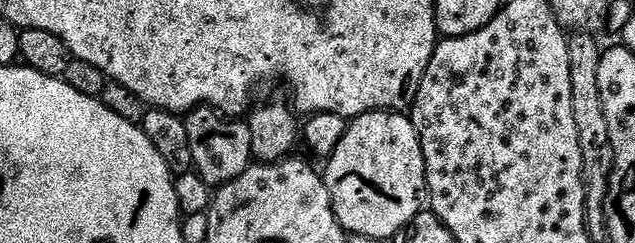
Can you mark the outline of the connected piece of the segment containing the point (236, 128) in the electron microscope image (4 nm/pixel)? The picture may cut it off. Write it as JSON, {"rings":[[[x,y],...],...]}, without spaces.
{"rings":[[[198,106],[188,111],[184,120],[187,137],[191,140],[193,170],[207,185],[220,188],[235,180],[235,176],[243,176],[243,172],[254,161],[248,121],[226,116],[211,106]]]}

